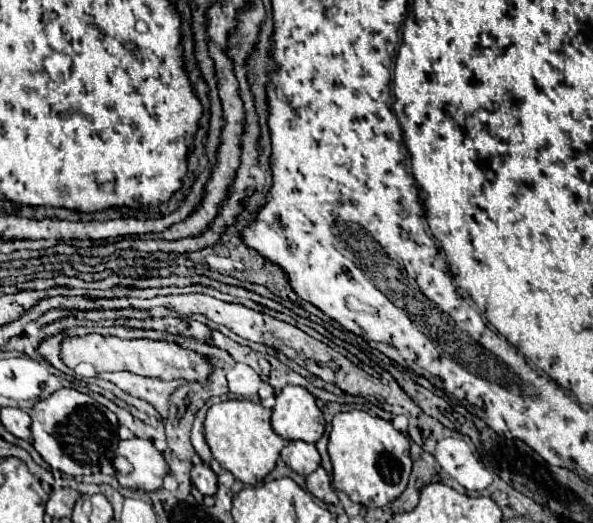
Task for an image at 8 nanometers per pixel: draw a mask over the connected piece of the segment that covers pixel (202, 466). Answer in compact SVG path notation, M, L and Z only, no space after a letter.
M198 463L192 467L192 483L202 495L214 495L218 489L218 479L206 463Z

